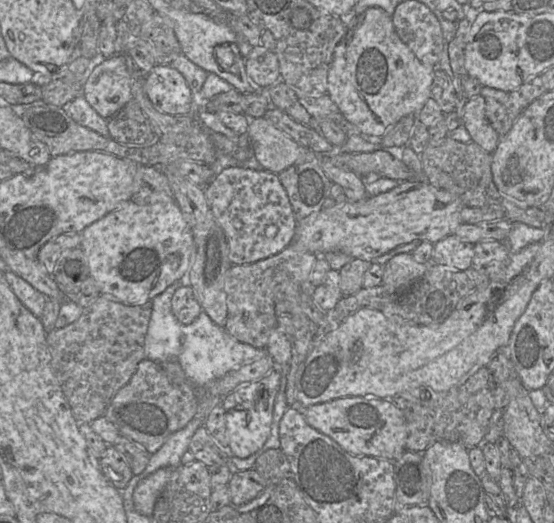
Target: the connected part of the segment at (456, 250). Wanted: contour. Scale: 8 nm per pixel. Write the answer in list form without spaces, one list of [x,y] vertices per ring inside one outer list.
[[[450,235],[434,244],[432,263],[446,266],[456,271],[467,271],[472,268],[474,244]]]

